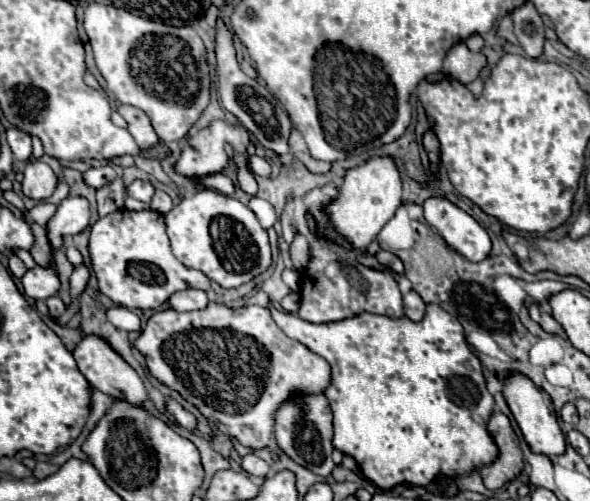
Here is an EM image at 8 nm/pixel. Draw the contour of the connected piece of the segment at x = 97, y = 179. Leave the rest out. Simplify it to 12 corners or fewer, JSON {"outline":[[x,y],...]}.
{"outline":[[110,164],[90,168],[84,180],[92,188],[102,188],[116,178]]}

